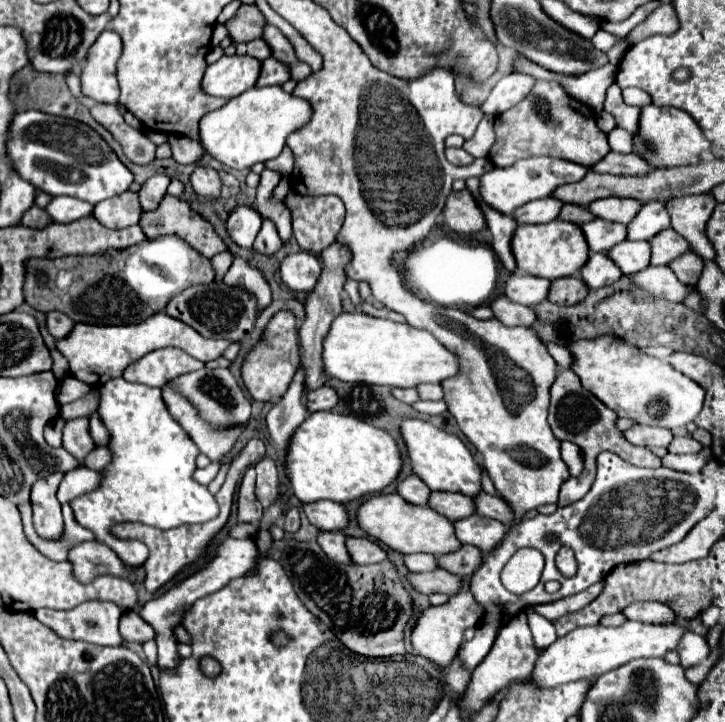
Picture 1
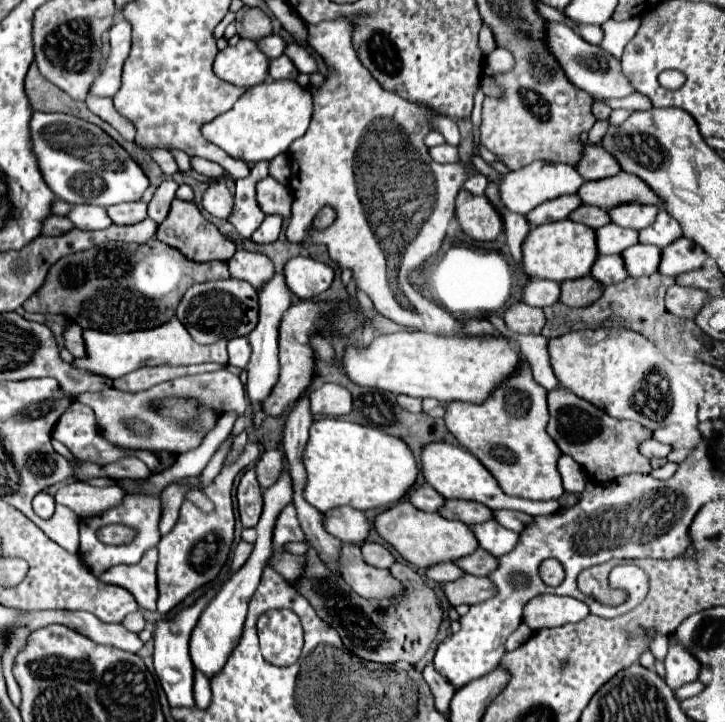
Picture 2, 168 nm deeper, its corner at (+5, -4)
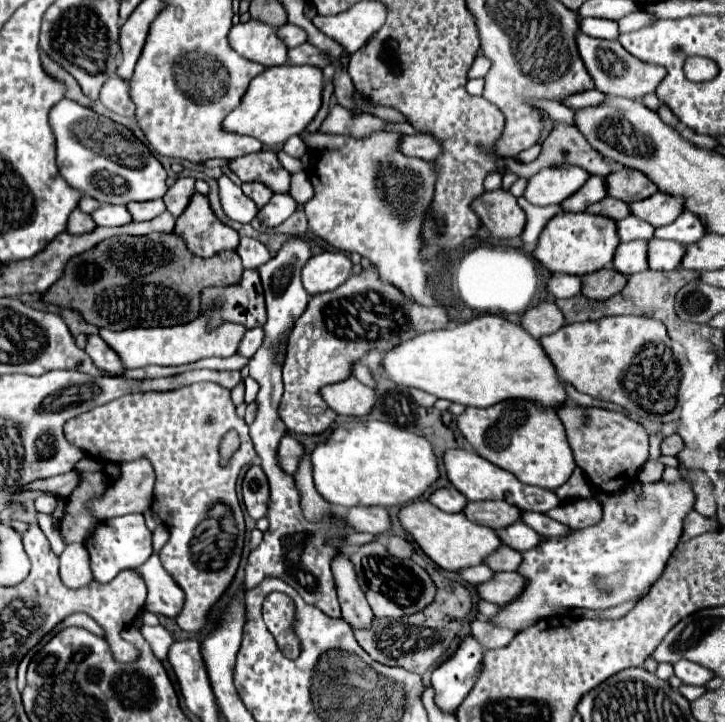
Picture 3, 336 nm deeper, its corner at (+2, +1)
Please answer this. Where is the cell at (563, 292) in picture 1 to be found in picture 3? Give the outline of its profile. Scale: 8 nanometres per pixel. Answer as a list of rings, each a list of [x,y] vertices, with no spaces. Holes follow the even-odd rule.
[[[600,269],[588,275],[582,275],[582,295],[594,301],[610,299],[620,293],[626,285],[626,277],[614,269]]]

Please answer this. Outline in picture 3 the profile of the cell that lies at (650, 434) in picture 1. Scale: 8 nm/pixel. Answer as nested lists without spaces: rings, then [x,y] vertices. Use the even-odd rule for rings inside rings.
[[[670,435],[662,441],[662,455],[678,455],[684,449],[680,435]]]

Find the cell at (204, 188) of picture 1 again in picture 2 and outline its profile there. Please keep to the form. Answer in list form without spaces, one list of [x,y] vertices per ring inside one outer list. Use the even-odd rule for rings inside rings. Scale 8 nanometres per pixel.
[[[215,182],[203,194],[203,206],[209,214],[227,220],[233,212],[233,194],[227,190],[223,182]]]

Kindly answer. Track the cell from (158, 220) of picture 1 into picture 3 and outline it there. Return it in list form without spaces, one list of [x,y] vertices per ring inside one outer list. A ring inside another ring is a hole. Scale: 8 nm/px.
[[[194,193],[186,211],[176,219],[176,227],[174,227],[174,233],[180,235],[186,243],[186,247],[198,255],[198,257],[214,257],[216,253],[220,251],[226,251],[226,249],[236,249],[238,247],[238,233],[234,229],[230,229],[228,225],[220,223],[216,219],[216,215],[212,213],[210,209],[210,203],[208,203],[208,197],[206,195],[200,195],[200,193]]]

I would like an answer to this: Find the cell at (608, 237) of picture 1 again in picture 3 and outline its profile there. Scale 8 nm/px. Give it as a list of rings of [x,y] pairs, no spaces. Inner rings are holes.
[[[628,215],[626,219],[622,221],[616,221],[616,227],[618,227],[618,237],[622,243],[626,241],[634,241],[634,239],[652,239],[654,235],[654,227],[634,215]]]

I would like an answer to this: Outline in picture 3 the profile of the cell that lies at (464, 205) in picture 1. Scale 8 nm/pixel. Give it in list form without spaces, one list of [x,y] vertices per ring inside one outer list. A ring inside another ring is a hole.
[[[504,189],[484,191],[482,197],[474,199],[472,211],[478,215],[482,227],[486,227],[490,235],[498,239],[518,237],[526,221],[516,197]]]

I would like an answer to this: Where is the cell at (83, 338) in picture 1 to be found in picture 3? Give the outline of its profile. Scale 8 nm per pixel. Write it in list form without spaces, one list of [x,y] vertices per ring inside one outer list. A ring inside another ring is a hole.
[[[198,317],[190,323],[174,325],[174,327],[135,327],[124,331],[110,331],[102,327],[98,335],[108,343],[110,349],[116,351],[116,355],[122,359],[122,365],[126,369],[136,369],[146,365],[184,365],[204,357],[230,357],[236,353],[236,347],[244,331],[246,327],[238,323],[224,323],[222,327],[218,327],[218,331],[208,333],[206,319]]]

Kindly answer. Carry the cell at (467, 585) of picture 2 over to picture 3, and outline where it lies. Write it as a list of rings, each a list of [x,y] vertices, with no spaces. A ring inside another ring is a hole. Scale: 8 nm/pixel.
[[[494,573],[490,583],[478,583],[478,597],[496,605],[512,601],[524,587],[524,579],[518,573]]]

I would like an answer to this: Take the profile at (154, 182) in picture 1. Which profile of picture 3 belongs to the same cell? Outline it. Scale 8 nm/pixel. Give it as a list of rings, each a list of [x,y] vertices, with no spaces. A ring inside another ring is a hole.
[[[178,177],[176,183],[162,197],[164,203],[166,203],[166,211],[170,211],[174,217],[180,217],[180,213],[188,205],[192,193],[194,193],[194,179],[190,179],[190,177]]]

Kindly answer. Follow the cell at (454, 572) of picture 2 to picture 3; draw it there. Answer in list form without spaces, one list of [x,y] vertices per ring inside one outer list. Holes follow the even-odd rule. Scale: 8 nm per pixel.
[[[474,565],[474,567],[464,567],[462,571],[458,571],[458,575],[460,575],[466,583],[476,585],[476,583],[488,581],[488,579],[494,575],[494,571],[490,571],[486,565]]]

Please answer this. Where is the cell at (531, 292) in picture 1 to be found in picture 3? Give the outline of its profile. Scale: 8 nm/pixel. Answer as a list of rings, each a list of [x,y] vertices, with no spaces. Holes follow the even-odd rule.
[[[554,273],[548,283],[546,283],[546,291],[550,295],[550,299],[566,299],[566,297],[574,297],[580,293],[582,281],[576,275],[562,275],[562,273]]]

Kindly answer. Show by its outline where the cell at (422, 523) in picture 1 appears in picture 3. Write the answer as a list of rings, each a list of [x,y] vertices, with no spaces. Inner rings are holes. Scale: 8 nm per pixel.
[[[426,499],[412,501],[398,511],[398,519],[402,529],[414,539],[414,543],[442,569],[458,571],[470,565],[480,565],[484,557],[494,553],[502,541],[496,531],[466,519],[464,513],[444,513],[430,505]]]

